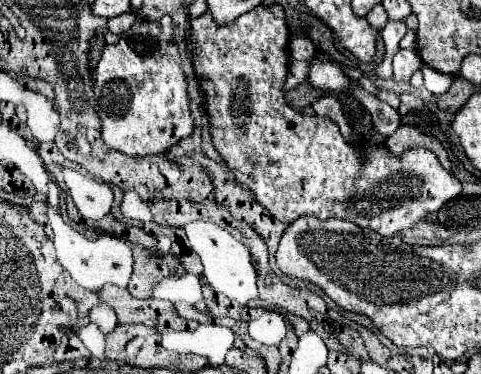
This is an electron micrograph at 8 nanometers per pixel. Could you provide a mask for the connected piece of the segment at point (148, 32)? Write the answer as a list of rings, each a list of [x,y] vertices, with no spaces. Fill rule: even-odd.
[[[172,19],[140,21],[116,45],[106,45],[96,67],[94,109],[100,117],[102,141],[130,157],[164,153],[180,139],[192,135],[186,79],[180,69],[178,45],[172,37]]]

